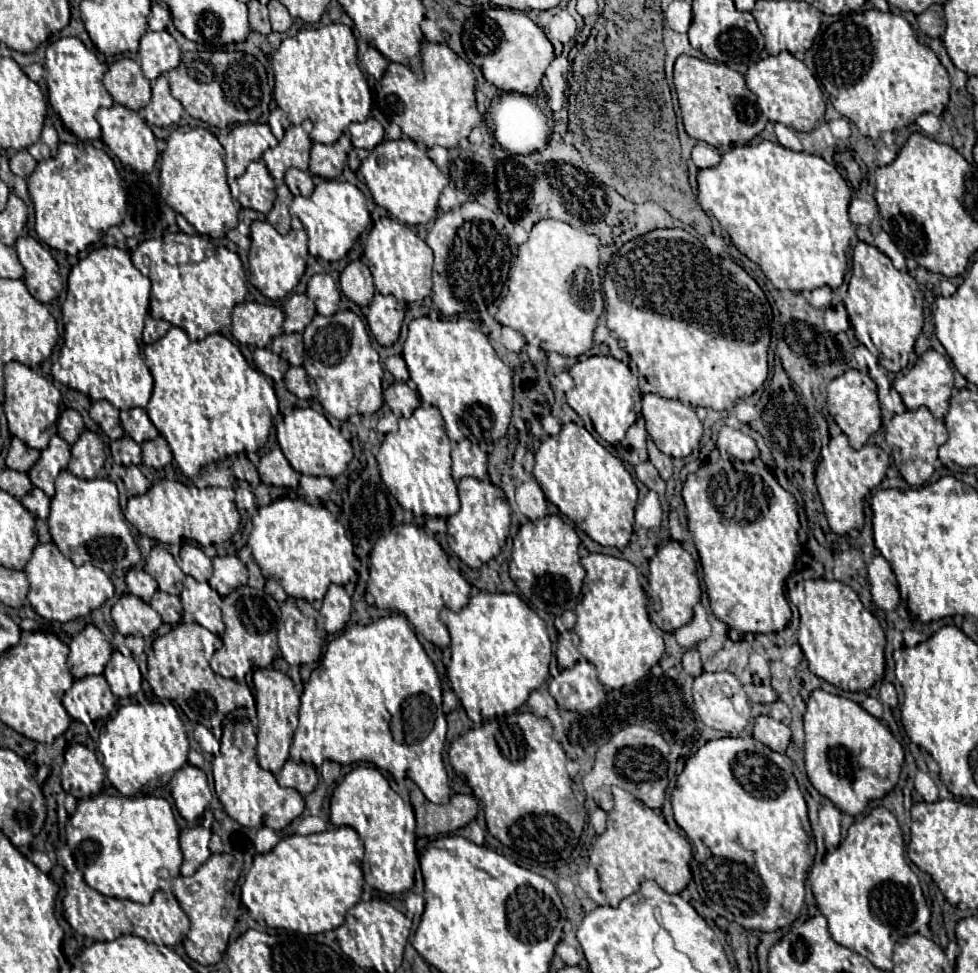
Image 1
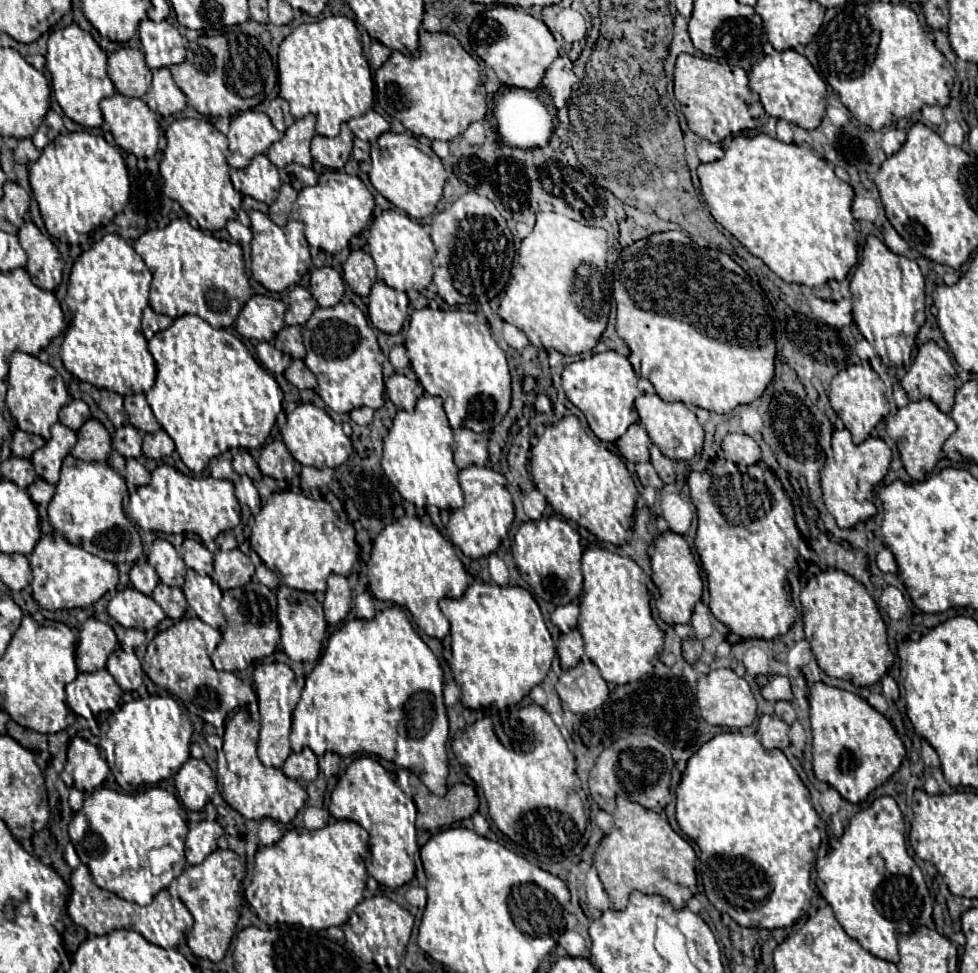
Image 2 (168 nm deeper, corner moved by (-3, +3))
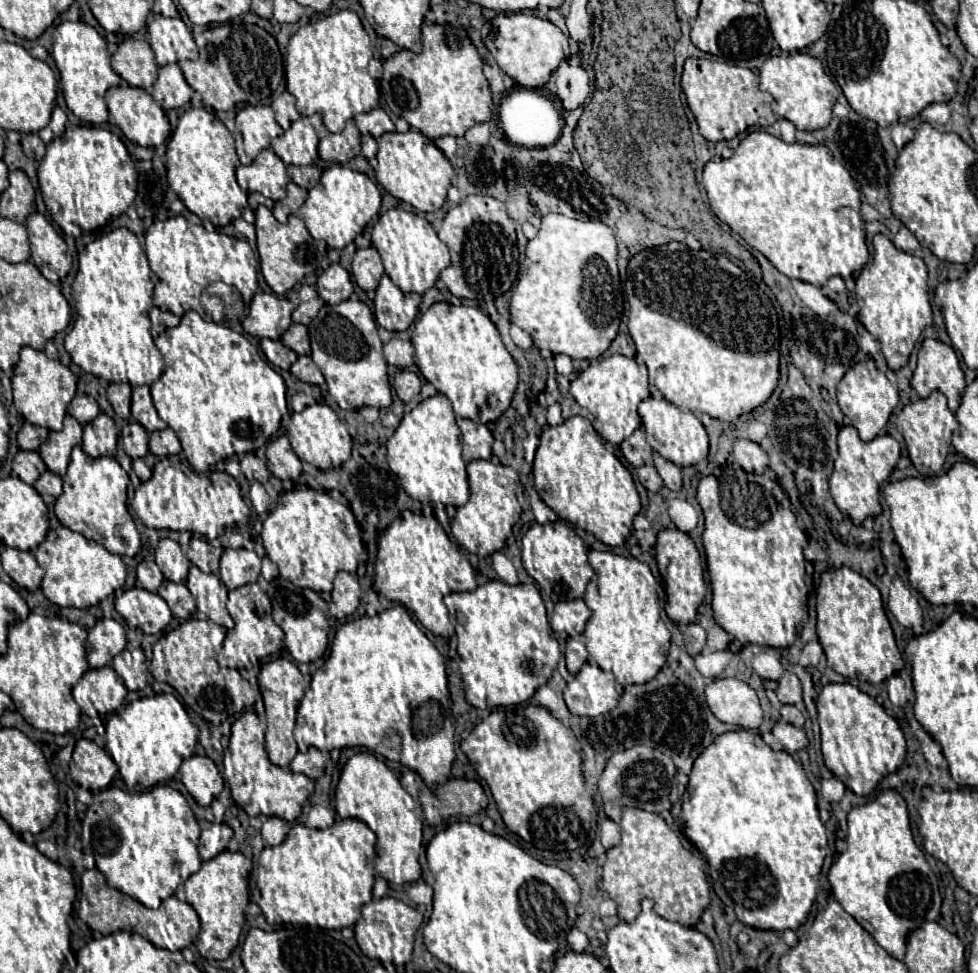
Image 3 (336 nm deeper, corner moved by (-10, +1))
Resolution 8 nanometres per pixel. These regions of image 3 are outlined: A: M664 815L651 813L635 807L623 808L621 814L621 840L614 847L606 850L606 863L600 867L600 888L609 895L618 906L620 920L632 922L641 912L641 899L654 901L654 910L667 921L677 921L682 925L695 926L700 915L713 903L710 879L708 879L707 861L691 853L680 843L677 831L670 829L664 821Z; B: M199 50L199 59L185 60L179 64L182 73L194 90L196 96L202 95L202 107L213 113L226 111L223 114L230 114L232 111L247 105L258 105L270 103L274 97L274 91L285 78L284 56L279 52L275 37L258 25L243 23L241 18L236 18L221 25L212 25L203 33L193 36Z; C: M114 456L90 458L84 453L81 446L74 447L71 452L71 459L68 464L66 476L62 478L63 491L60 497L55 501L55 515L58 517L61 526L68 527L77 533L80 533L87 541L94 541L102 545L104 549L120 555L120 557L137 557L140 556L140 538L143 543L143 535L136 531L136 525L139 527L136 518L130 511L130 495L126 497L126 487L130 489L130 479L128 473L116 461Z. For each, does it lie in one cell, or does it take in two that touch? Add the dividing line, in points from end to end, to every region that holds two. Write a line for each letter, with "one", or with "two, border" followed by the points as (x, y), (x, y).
A: one
B: one
C: one

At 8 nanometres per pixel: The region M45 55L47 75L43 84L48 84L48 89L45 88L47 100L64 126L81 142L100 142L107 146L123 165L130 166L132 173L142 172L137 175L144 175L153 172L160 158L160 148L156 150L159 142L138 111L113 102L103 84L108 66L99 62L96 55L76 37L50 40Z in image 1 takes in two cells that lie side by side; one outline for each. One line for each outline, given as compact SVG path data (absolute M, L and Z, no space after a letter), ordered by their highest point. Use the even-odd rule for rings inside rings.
M76 37L50 40L45 55L47 75L43 84L44 86L48 84L45 92L49 106L53 108L64 126L81 142L100 142L101 129L95 114L100 108L110 108L114 104L112 96L103 84L104 73L107 72L108 66L99 62L96 55Z
M114 103L110 108L100 108L95 117L101 129L100 144L107 146L115 158L123 165L130 166L132 173L142 172L137 175L155 170L160 158L160 148L156 150L156 144L159 145L159 142L152 133L151 126L140 118L138 111Z

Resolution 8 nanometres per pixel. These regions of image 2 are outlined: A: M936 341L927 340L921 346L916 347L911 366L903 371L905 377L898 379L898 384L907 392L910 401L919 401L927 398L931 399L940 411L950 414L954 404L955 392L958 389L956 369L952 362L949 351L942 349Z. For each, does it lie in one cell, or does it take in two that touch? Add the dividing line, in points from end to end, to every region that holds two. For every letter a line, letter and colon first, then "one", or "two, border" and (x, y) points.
A: one

